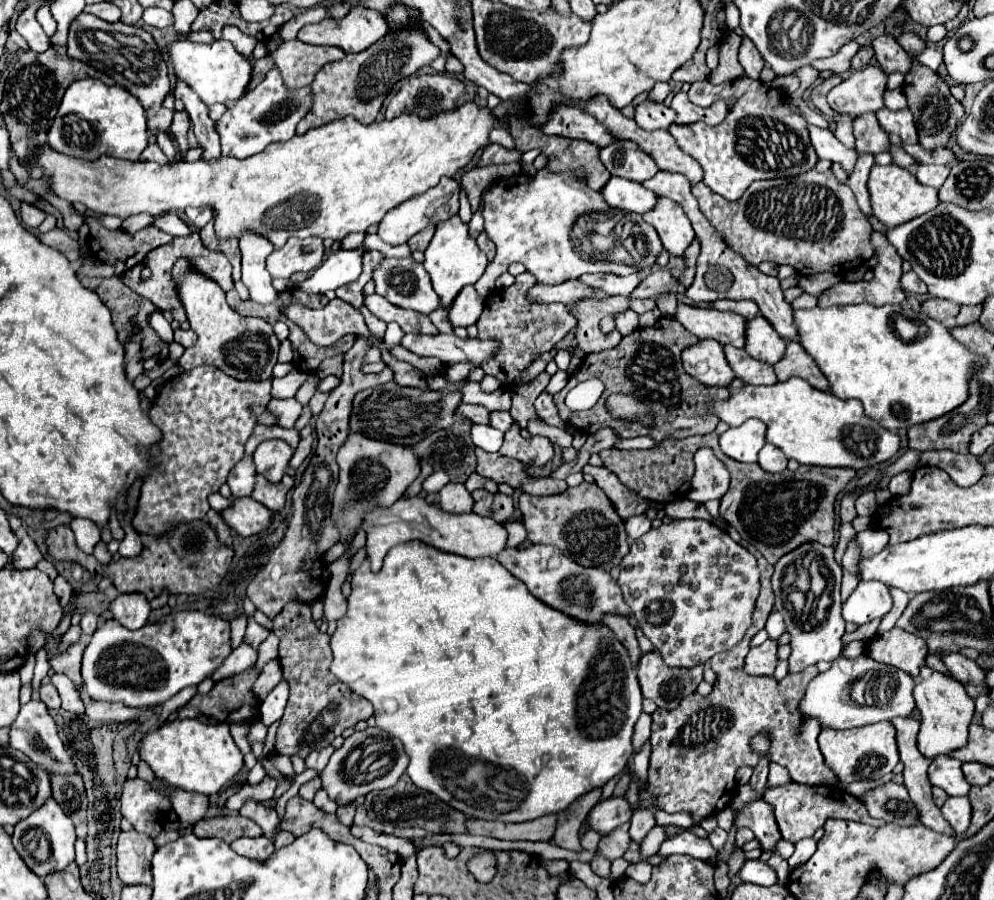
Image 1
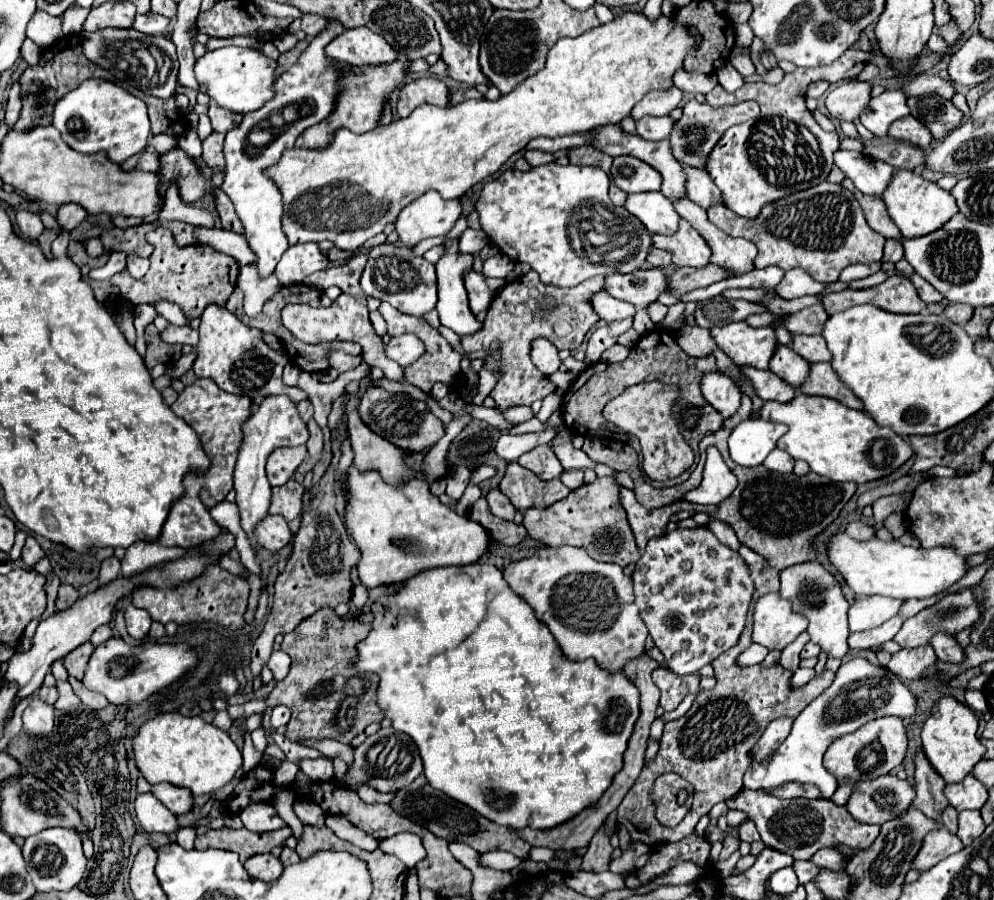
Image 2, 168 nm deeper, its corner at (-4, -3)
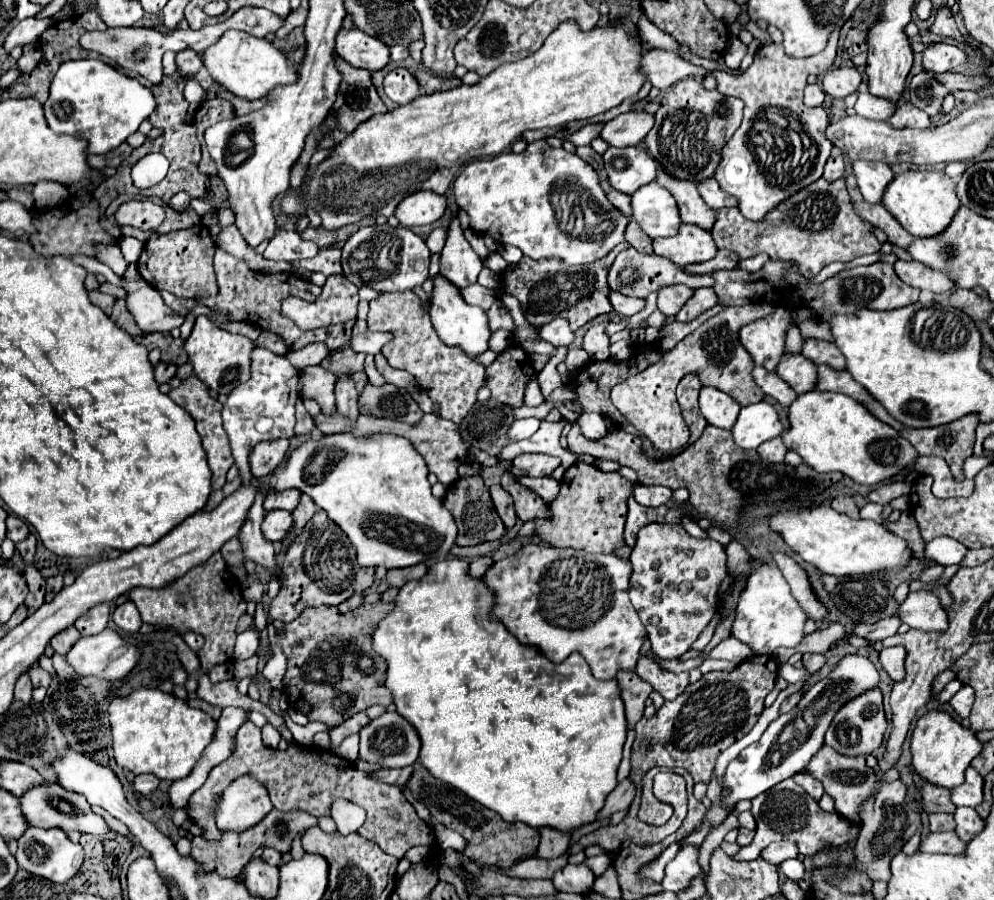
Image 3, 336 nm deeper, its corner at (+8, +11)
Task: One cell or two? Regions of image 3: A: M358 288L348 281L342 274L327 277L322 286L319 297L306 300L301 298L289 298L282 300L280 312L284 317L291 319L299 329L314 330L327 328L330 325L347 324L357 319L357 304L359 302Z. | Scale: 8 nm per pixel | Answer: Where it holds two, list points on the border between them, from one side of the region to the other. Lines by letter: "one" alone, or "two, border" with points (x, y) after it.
A: one

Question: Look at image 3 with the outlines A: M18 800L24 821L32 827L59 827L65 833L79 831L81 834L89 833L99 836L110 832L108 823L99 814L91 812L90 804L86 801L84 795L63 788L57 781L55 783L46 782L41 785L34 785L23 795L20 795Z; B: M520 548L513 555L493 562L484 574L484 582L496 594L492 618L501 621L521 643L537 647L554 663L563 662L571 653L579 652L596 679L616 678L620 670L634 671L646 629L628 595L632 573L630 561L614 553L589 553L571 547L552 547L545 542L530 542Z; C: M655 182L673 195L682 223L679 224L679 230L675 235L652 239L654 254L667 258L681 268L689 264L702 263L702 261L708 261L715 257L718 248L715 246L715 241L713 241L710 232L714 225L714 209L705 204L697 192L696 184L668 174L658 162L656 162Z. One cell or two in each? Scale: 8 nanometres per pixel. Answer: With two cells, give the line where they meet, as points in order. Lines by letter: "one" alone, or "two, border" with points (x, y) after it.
A: one
B: one
C: two, border (682, 222), (691, 222), (709, 231)

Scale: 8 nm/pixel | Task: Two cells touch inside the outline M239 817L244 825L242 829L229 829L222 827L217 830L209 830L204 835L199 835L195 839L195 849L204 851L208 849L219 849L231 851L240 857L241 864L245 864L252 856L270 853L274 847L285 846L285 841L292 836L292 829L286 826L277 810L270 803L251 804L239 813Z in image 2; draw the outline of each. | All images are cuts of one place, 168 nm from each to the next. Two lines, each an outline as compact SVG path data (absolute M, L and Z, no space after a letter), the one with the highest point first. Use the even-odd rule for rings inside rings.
M272 802L251 804L239 813L239 817L244 827L253 833L266 833L286 827Z
M224 826L197 836L194 845L199 851L219 849L234 852L240 857L241 864L245 864L252 856L270 853L271 849L280 845L285 846L285 841L291 836L289 826L266 833L253 833L245 827L229 829Z

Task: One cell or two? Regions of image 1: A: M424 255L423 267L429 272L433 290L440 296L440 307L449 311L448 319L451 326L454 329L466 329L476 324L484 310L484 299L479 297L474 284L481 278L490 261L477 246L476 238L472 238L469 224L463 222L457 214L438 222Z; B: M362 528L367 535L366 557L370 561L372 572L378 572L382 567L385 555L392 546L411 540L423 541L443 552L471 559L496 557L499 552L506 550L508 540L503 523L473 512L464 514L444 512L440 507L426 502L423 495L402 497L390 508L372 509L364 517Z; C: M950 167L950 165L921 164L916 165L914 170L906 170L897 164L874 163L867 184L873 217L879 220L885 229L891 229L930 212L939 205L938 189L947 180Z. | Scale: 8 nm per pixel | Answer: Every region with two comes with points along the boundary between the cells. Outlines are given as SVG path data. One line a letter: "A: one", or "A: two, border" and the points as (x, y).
A: two, border (473, 285), (467, 284), (454, 297), (448, 309)
B: one
C: two, border (913, 170), (914, 177), (920, 183), (931, 185), (937, 189)

